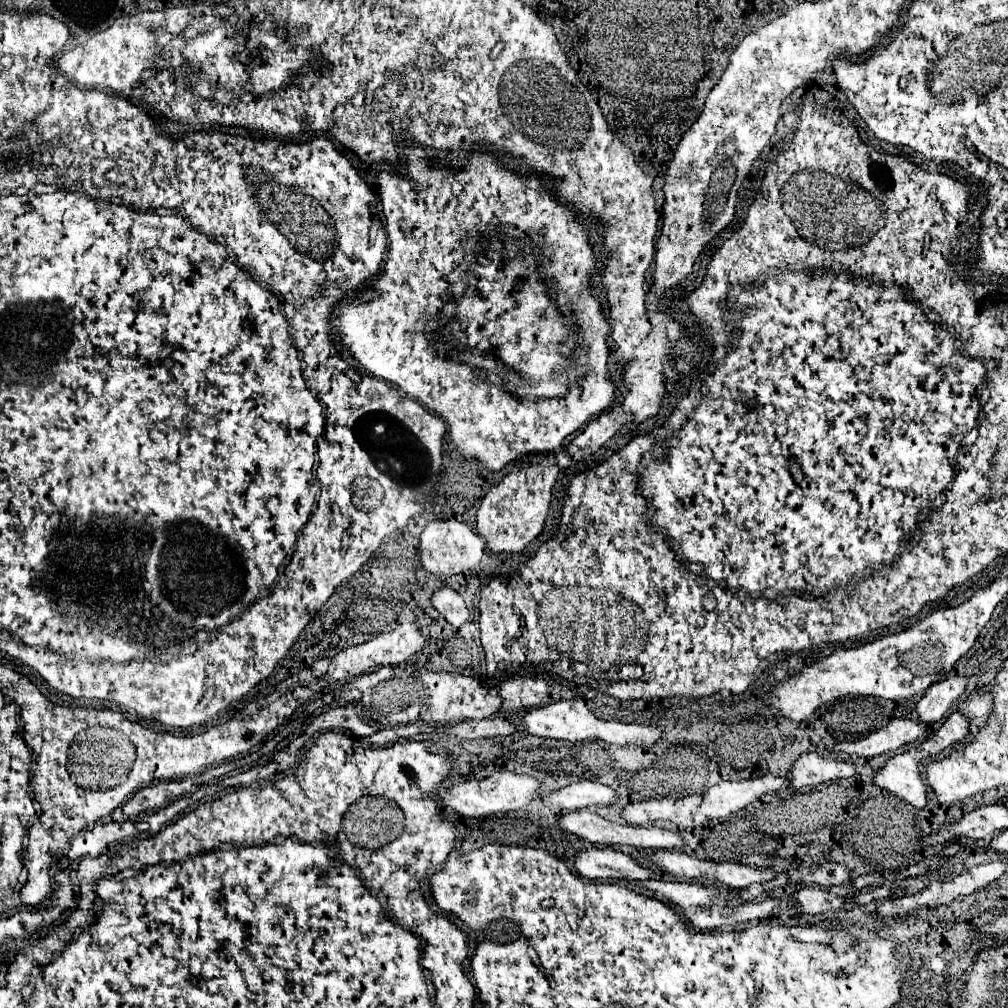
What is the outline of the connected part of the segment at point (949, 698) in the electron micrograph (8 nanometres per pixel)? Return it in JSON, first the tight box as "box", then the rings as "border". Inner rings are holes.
{"box":[916,676,966,724],"border":[[[962,676],[934,682],[926,690],[926,694],[916,702],[918,720],[924,724],[930,724],[930,722],[938,722],[946,718],[952,702],[956,702],[962,696],[964,688],[966,688],[966,678]]]}

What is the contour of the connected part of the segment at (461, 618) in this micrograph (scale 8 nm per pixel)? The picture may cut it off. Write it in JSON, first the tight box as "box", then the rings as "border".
{"box":[432,586,470,626],"border":[[[442,586],[434,592],[432,604],[452,626],[462,626],[470,616],[462,596],[458,592],[454,592],[452,588],[448,588],[448,586]]]}

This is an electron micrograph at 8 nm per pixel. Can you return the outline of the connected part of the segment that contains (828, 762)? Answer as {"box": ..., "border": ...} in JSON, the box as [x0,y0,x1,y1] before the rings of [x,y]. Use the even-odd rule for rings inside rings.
{"box":[790,752,856,790],"border":[[[806,752],[806,754],[800,754],[792,764],[790,786],[800,790],[802,786],[814,786],[814,784],[840,780],[840,778],[850,778],[854,774],[856,774],[856,768],[850,762],[824,758],[816,752]]]}

